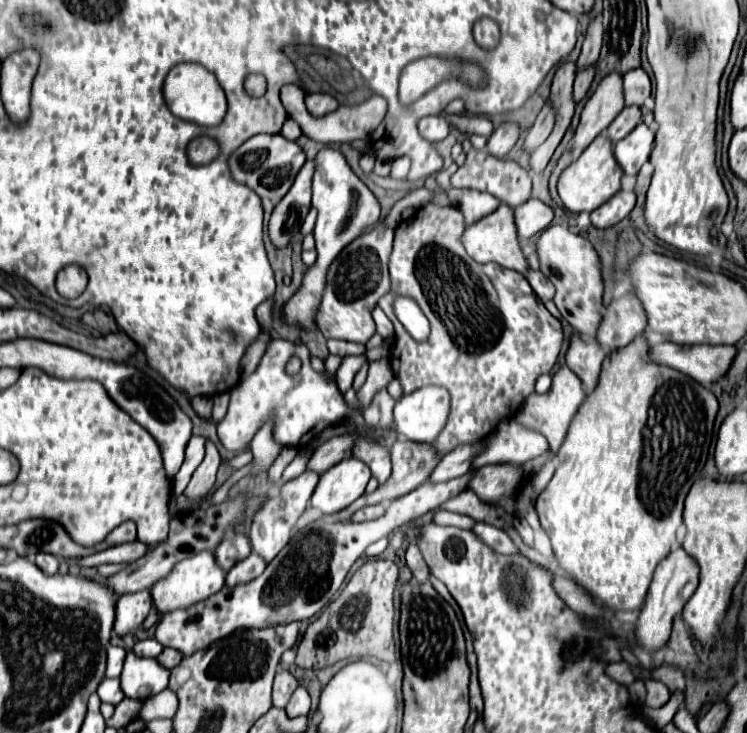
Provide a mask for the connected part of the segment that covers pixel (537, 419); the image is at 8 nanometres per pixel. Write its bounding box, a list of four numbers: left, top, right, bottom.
[516,366,584,452]

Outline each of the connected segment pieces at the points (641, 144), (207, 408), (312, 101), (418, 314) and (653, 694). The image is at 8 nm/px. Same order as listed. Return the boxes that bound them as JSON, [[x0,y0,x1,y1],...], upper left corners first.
[[614,122,654,176],[192,398,212,420],[306,94,338,118],[394,298,430,340],[646,680,668,708]]

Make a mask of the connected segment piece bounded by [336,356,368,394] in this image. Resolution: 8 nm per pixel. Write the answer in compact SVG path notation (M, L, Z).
M348 356L342 360L342 366L340 370L336 372L336 386L338 390L344 394L350 386L352 386L352 380L356 376L356 372L368 362L366 356Z

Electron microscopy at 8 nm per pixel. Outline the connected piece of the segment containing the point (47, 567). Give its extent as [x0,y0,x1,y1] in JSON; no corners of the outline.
[36,552,58,574]

